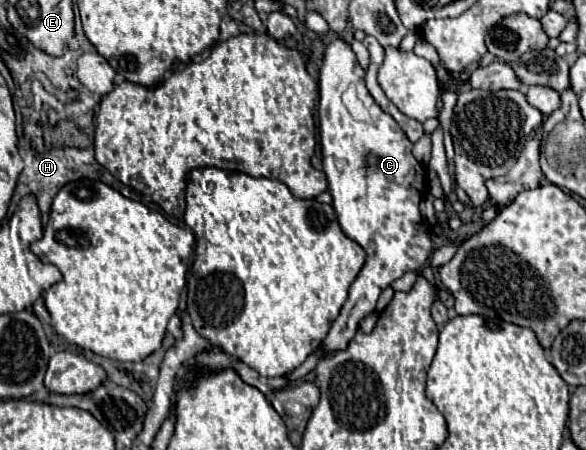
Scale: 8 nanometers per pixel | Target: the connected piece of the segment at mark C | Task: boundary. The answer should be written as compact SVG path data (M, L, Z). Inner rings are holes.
M334 37L324 51L318 117L322 163L328 177L328 191L334 199L332 207L346 237L366 251L366 263L350 287L348 301L320 345L322 357L330 357L348 347L358 331L358 323L374 313L378 295L390 287L394 279L424 265L432 251L432 239L418 209L426 191L426 169L414 159L412 143L406 133L370 97L364 85L364 69L360 67L356 53L340 37ZM354 83L356 97L360 97L368 115L364 119L354 119L342 103L342 95Z

